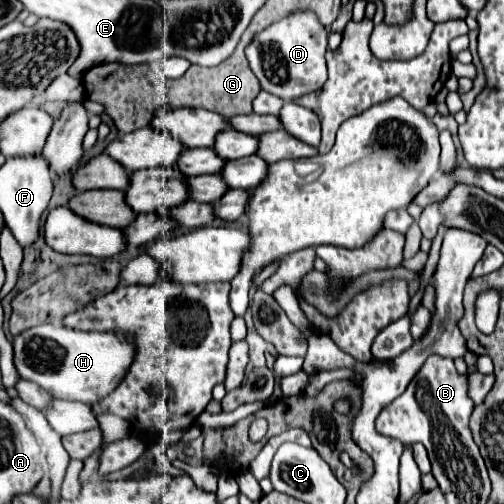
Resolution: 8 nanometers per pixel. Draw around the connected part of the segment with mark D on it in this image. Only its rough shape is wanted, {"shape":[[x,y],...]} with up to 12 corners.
{"shape":[[300,11],[244,53],[260,87],[290,101],[324,85],[328,29]]}

